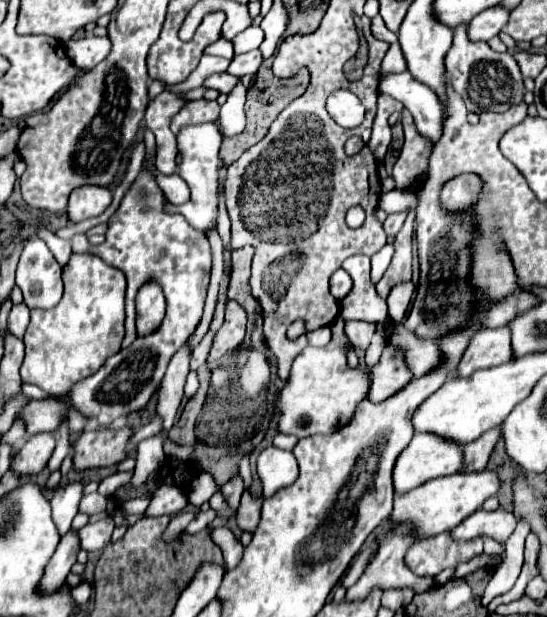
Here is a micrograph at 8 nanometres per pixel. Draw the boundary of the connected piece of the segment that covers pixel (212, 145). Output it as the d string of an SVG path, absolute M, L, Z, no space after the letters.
M200 124L200 126L184 126L178 134L178 150L182 154L182 164L178 168L178 174L182 180L190 186L190 201L175 206L167 204L168 213L180 213L190 226L206 232L212 224L216 224L216 214L218 214L218 150L220 150L222 136L218 134L218 128L214 124Z

